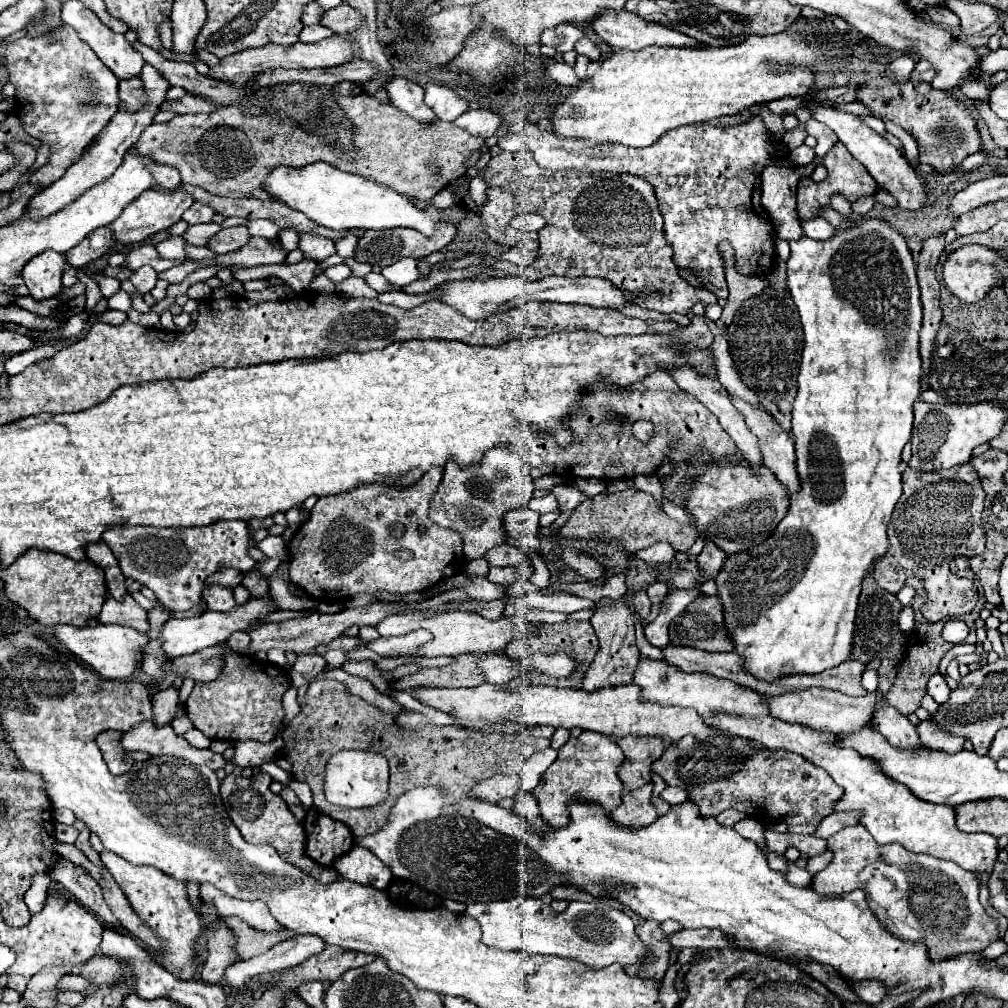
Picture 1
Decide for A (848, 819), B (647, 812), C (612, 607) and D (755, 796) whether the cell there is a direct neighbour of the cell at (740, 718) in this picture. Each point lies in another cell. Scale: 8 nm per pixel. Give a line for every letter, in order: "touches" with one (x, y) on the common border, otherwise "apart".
A: touches (852, 810)
B: apart
C: touches (635, 669)
D: touches (819, 767)

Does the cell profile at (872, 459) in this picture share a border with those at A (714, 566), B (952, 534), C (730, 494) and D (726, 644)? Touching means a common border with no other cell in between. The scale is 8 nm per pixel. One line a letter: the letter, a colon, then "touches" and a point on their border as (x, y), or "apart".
A: touches (722, 567)
B: touches (890, 520)
C: touches (769, 536)
D: touches (726, 624)

